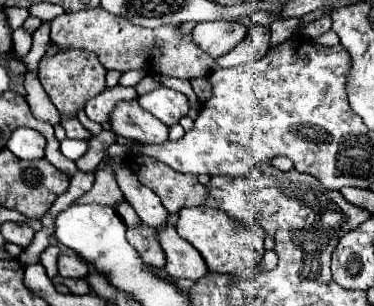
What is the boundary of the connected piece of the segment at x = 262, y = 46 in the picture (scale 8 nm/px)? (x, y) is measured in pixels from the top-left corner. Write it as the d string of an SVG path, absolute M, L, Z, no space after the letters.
M256 24L252 28L252 40L248 40L248 38L250 38L250 32L236 48L232 48L228 54L216 58L218 68L232 68L232 66L254 62L254 60L262 58L266 54L266 50L270 48L270 30L266 26Z

